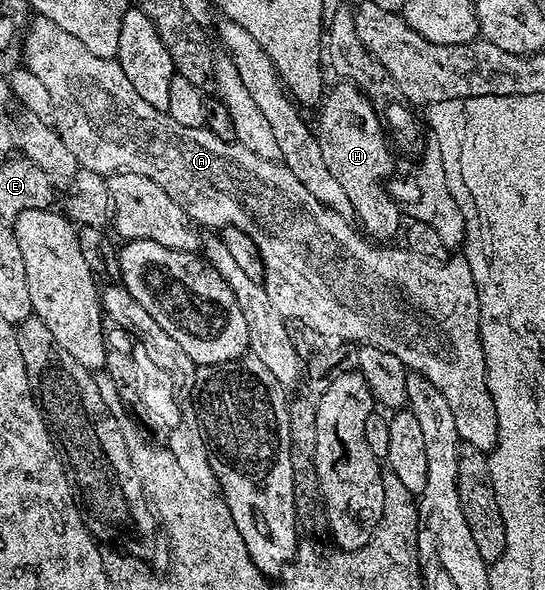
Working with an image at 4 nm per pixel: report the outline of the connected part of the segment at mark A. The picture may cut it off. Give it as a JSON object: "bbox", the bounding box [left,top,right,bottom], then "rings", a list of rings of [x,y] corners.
{"bbox":[22,16,496,454],"rings":[[[36,16],[27,25],[26,31],[22,36],[23,63],[37,78],[42,78],[46,90],[50,90],[50,98],[54,98],[54,106],[56,107],[54,127],[59,132],[62,142],[66,142],[70,154],[74,154],[74,158],[79,162],[84,172],[101,174],[133,172],[134,174],[142,174],[146,178],[150,178],[150,182],[162,186],[162,190],[166,190],[166,194],[170,194],[170,198],[174,198],[174,202],[178,202],[178,206],[182,206],[182,210],[188,215],[189,220],[197,225],[203,226],[205,229],[208,227],[208,230],[237,228],[246,234],[250,234],[250,238],[254,238],[254,246],[258,246],[258,254],[264,263],[263,286],[266,294],[270,294],[270,302],[274,302],[274,306],[278,306],[278,310],[285,318],[292,322],[301,320],[306,327],[313,328],[314,331],[321,332],[324,336],[333,336],[336,340],[360,340],[359,342],[373,344],[390,354],[394,354],[404,363],[405,368],[413,373],[425,376],[430,382],[434,382],[434,386],[438,386],[438,390],[442,390],[442,398],[446,398],[446,402],[450,406],[450,414],[454,414],[454,426],[458,426],[461,441],[482,450],[485,454],[491,453],[492,449],[496,447],[496,411],[494,410],[494,398],[488,389],[488,371],[484,361],[484,347],[480,341],[478,290],[474,286],[474,274],[470,274],[468,260],[463,254],[449,255],[447,259],[441,262],[440,260],[426,258],[422,254],[414,254],[407,246],[400,246],[388,256],[388,264],[392,267],[392,272],[384,272],[383,254],[372,252],[371,246],[373,247],[373,245],[355,227],[353,227],[354,229],[351,228],[350,220],[335,213],[322,202],[318,202],[314,195],[310,194],[306,187],[294,178],[294,174],[285,164],[262,158],[258,154],[246,150],[239,142],[218,138],[207,126],[187,128],[181,126],[179,122],[174,122],[174,118],[170,118],[167,112],[150,106],[150,102],[145,102],[138,94],[138,90],[134,90],[134,86],[130,86],[130,78],[126,78],[119,60],[107,60],[106,58],[98,58],[98,54],[90,54],[90,50],[86,50],[86,46],[82,46],[82,42],[78,42],[78,38],[74,38],[74,34],[66,34],[66,30],[62,30],[62,26],[50,22],[46,17]]]}

